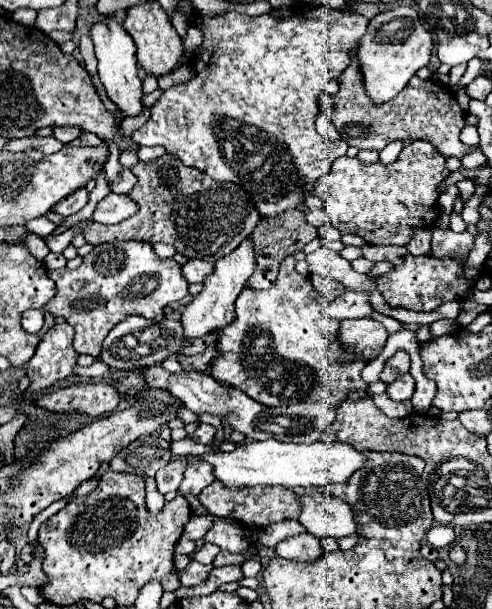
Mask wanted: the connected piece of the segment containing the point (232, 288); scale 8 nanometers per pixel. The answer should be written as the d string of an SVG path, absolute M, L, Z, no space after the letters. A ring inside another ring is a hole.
M243 240L231 254L215 262L213 274L205 276L203 290L193 296L193 300L185 306L181 314L181 326L183 326L183 344L187 344L191 338L209 336L213 332L221 332L227 324L235 320L235 300L239 292L245 288L247 278L251 276L251 270L255 270L255 254L251 252L251 240Z

